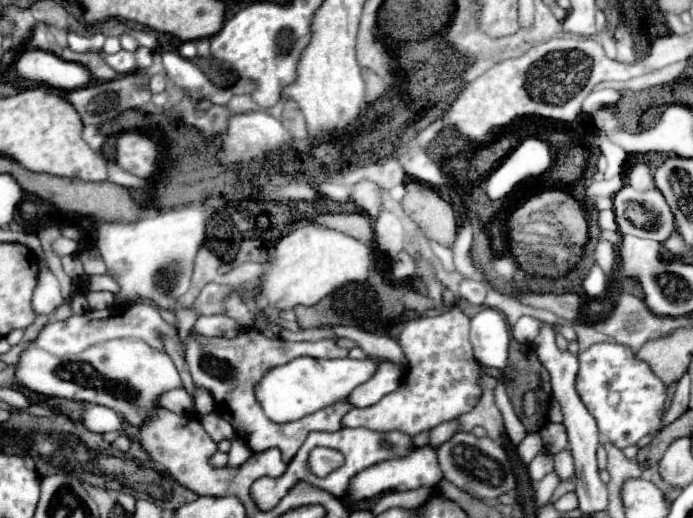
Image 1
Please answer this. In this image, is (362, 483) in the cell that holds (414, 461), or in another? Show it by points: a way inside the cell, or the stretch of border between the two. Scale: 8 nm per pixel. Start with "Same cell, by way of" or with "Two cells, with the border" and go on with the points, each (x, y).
Same cell, by way of (390, 479)

